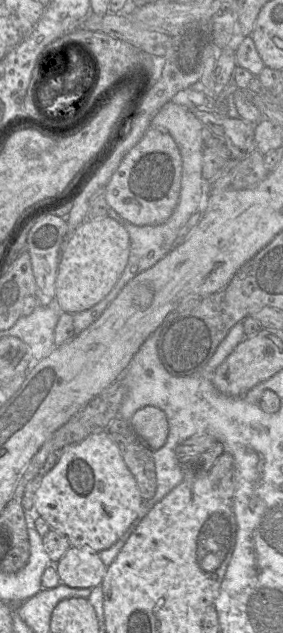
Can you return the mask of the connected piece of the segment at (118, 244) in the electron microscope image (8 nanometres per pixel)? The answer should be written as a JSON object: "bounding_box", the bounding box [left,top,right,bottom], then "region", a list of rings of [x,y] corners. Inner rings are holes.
{"bounding_box":[55,217,130,314],"region":[[[111,217],[86,219],[72,235],[67,229],[57,270],[55,298],[58,310],[75,314],[105,298],[122,275],[130,255],[127,230]]]}

